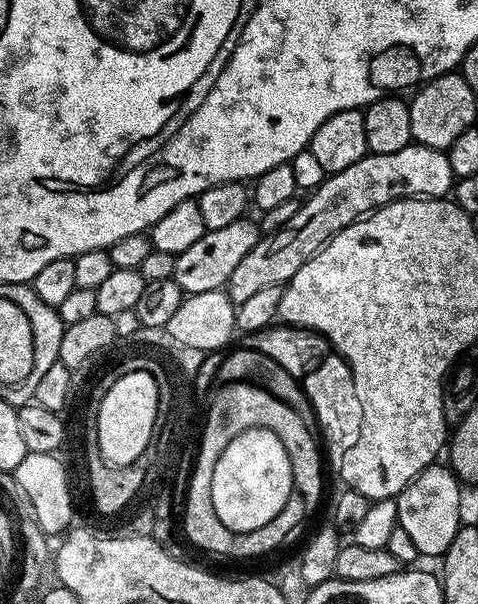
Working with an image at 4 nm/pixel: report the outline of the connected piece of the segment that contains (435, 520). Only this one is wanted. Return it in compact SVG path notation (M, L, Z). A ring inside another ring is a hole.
M434 464L423 468L407 488L397 495L397 524L411 536L418 555L440 559L451 548L455 532L461 529L459 516L459 496L462 483L448 465Z

